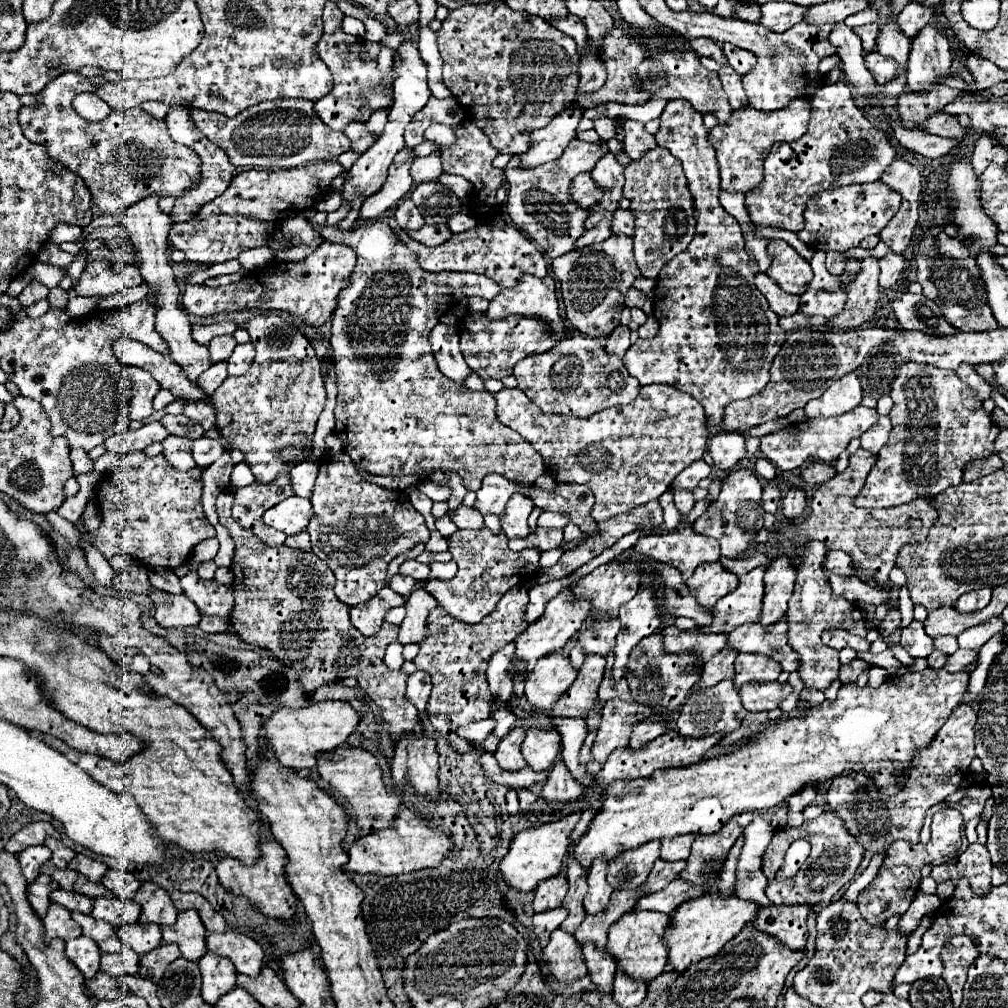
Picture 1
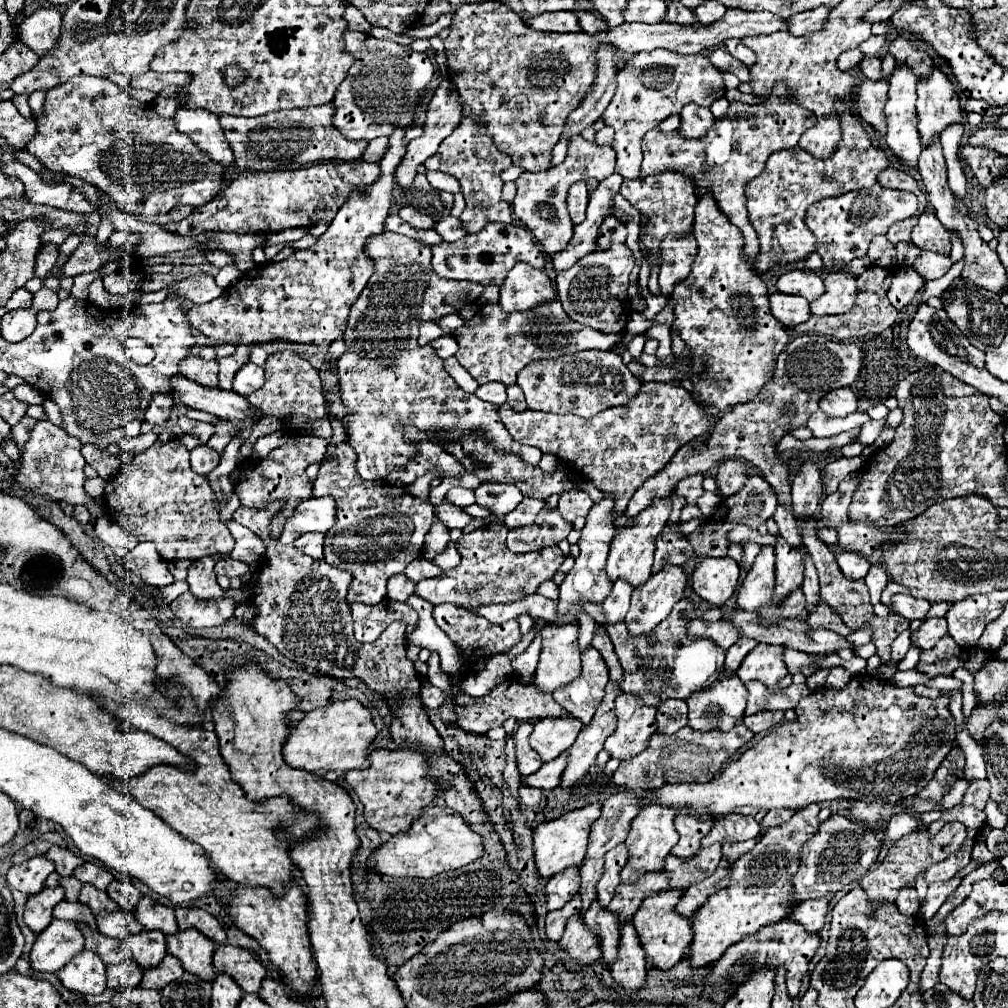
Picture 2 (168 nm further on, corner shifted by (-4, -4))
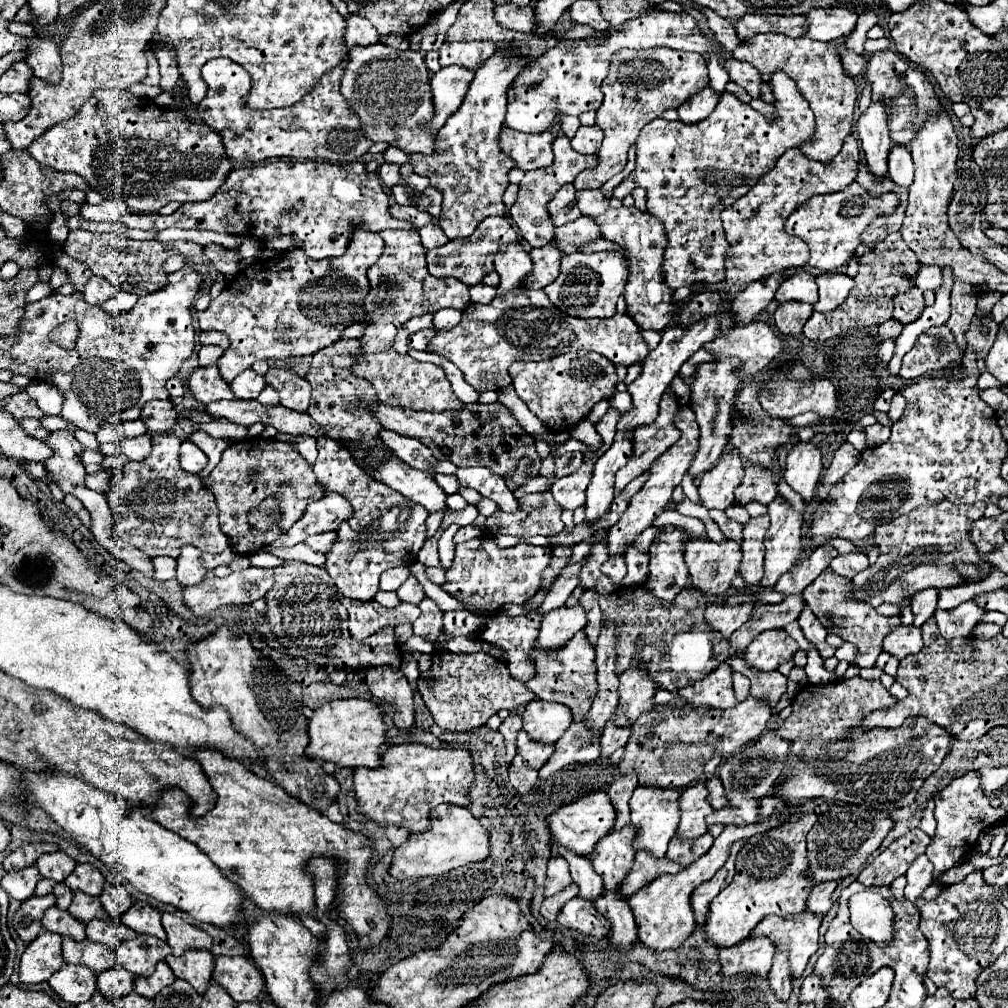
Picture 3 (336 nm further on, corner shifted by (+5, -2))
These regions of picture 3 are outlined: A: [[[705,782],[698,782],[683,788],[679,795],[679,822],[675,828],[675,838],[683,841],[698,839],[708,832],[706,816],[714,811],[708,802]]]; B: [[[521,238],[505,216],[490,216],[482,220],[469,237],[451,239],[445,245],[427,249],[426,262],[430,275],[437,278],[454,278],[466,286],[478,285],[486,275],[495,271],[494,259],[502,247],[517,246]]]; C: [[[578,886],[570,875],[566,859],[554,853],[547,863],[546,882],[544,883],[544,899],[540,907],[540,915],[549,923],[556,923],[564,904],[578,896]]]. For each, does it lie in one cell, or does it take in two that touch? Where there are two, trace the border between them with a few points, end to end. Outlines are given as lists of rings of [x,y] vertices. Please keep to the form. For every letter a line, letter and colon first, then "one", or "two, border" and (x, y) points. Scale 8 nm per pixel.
A: one
B: one
C: two, border (573, 884), (570, 883), (562, 890), (546, 898)

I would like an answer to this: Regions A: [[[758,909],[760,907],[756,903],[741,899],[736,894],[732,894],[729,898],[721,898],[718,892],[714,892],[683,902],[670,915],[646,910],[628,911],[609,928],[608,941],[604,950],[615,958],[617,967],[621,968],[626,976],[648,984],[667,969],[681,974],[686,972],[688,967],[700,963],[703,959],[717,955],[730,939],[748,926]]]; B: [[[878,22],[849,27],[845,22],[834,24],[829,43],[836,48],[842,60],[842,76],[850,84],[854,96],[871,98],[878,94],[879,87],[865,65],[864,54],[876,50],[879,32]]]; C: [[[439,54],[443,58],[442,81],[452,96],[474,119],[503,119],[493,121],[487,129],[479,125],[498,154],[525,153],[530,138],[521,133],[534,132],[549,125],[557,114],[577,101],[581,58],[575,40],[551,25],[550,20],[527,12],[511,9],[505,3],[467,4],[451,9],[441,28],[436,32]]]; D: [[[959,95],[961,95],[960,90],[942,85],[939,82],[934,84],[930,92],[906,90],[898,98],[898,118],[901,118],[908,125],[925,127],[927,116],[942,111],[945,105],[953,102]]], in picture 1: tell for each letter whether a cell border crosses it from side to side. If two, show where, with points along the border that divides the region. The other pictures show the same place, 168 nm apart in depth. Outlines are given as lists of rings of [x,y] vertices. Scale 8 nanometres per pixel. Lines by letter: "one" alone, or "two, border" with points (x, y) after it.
A: two, border (670, 915), (669, 923), (662, 934), (663, 944), (667, 950), (665, 964), (667, 968)
B: two, border (853, 28), (852, 30), (861, 39), (861, 45), (865, 52)
C: one
D: one

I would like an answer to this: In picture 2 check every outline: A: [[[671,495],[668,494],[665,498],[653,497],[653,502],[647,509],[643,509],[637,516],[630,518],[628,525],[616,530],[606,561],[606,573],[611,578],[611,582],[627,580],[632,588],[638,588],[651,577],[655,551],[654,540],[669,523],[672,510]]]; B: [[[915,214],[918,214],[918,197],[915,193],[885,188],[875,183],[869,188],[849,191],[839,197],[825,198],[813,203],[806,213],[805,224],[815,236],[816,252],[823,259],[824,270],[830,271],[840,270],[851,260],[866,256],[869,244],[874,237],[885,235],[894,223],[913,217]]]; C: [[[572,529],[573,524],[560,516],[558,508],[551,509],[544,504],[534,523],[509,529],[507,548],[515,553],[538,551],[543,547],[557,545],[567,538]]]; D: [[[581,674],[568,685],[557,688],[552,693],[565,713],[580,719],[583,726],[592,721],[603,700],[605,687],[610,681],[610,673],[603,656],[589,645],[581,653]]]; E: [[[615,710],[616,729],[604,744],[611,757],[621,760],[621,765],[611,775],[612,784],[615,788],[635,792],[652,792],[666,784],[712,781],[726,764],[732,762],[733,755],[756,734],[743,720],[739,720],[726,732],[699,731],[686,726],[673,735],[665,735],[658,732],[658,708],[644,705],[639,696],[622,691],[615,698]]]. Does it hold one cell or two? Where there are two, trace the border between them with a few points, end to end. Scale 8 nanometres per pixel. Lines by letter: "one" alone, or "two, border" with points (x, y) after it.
A: one
B: one
C: one
D: one
E: two, border (657, 732), (647, 741), (647, 745), (640, 752), (621, 762)

